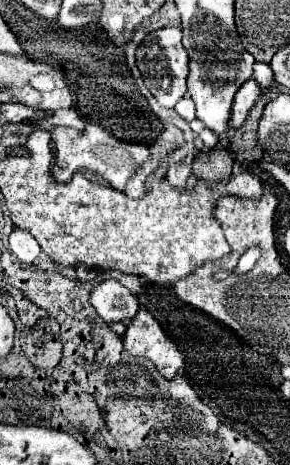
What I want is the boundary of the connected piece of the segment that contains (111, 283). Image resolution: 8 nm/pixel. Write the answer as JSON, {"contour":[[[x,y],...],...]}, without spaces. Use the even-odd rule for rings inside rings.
{"contour":[[[115,278],[99,282],[91,290],[89,302],[93,304],[97,314],[107,324],[113,324],[113,322],[125,322],[127,324],[139,310],[137,298]]]}

